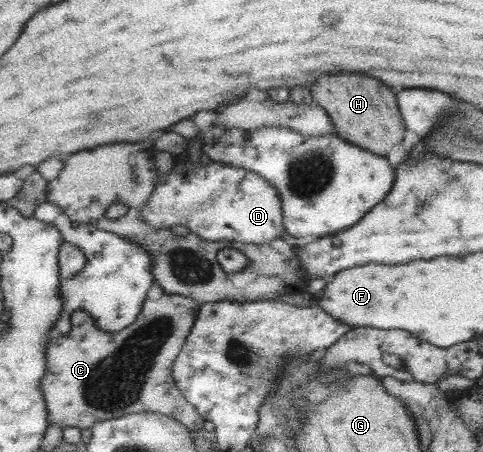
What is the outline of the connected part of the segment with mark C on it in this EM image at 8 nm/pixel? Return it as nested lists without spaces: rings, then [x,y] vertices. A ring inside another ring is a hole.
[[[166,294],[160,300],[146,299],[137,321],[120,332],[102,330],[93,315],[88,312],[74,313],[73,329],[69,336],[53,336],[47,346],[49,369],[46,371],[41,389],[48,406],[49,424],[57,424],[62,430],[69,426],[91,429],[97,422],[111,418],[122,418],[132,413],[153,412],[178,419],[189,428],[190,432],[202,430],[206,419],[197,411],[197,406],[182,394],[181,387],[173,377],[174,363],[183,351],[201,308],[201,303],[180,294]],[[150,372],[154,372],[158,380],[150,380],[152,378]]]

